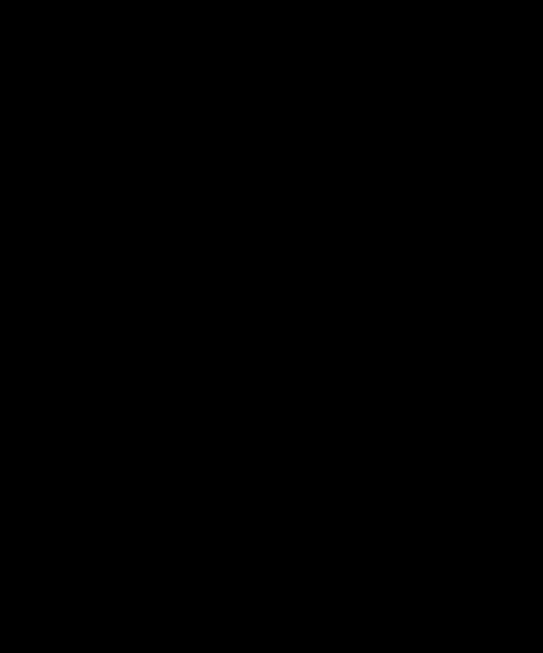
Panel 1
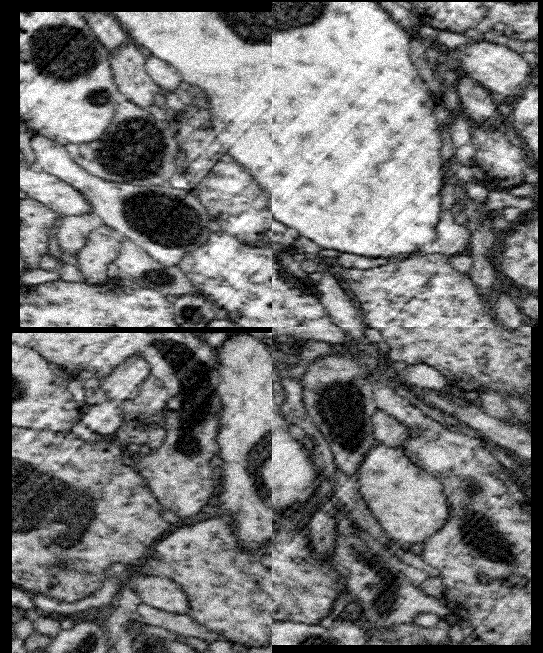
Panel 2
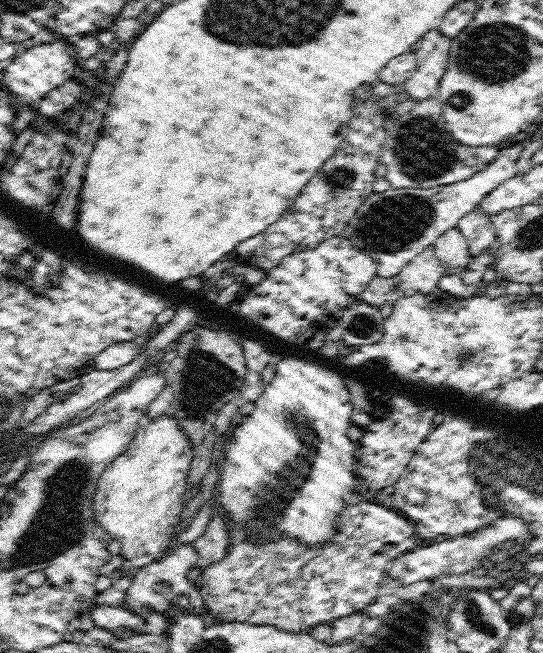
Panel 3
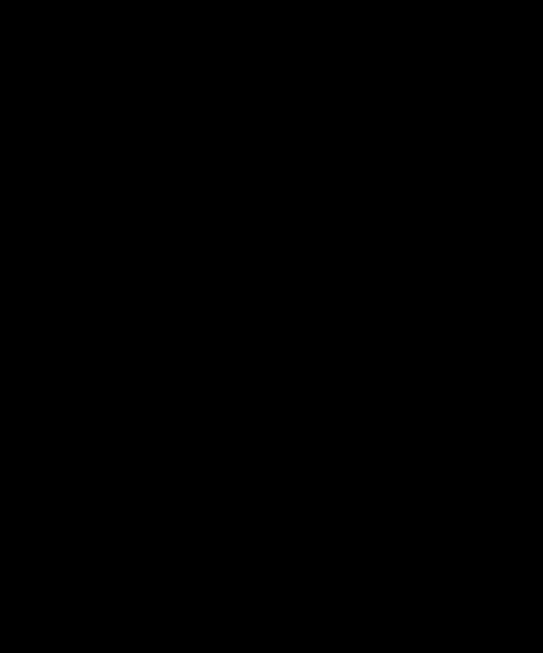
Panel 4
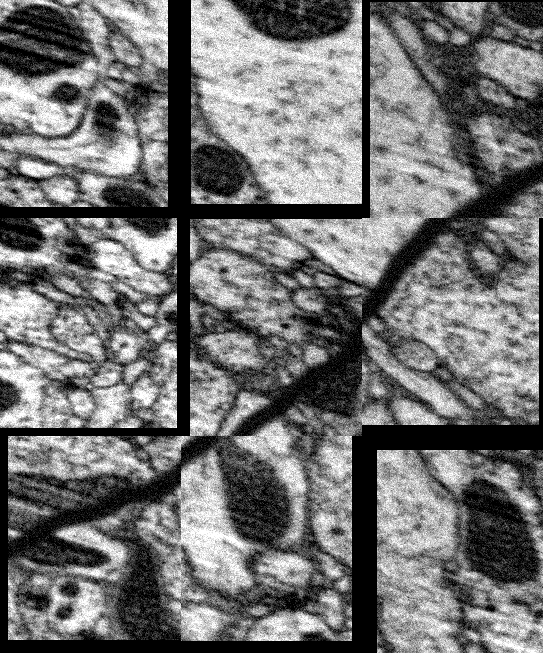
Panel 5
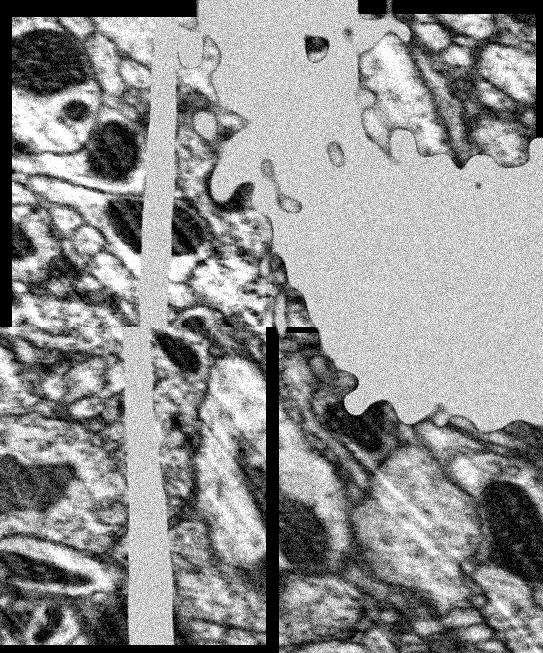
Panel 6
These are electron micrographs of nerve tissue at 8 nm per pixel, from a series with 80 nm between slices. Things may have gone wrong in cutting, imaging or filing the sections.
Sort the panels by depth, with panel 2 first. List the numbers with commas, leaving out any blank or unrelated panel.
2, 3, 6, 5

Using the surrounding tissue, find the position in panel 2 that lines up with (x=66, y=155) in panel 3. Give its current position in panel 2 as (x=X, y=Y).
(x=462, y=138)

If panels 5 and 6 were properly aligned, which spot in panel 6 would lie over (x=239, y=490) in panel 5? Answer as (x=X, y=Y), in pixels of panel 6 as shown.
(x=284, y=528)

